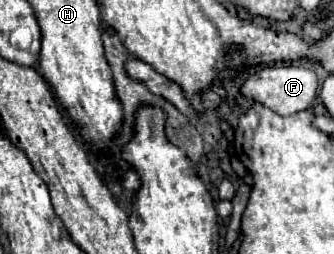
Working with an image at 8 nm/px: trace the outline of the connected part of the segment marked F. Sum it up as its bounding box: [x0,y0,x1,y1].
[239,65,317,115]

